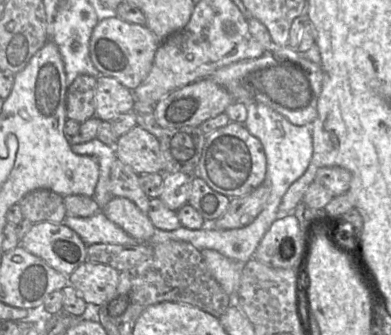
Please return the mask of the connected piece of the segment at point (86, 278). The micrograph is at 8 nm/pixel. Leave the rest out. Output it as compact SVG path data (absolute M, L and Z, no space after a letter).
M85 261L69 276L72 285L92 308L99 307L110 299L119 284L120 272L101 263Z

